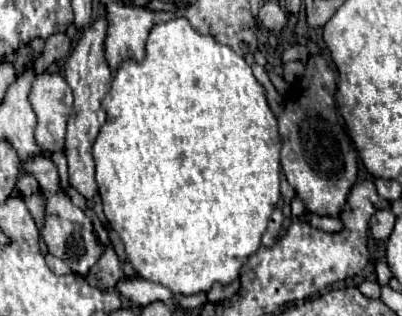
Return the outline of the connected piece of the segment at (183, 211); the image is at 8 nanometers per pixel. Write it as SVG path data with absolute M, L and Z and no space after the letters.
M185 17L155 25L149 33L145 51L147 53L141 63L135 61L121 63L121 67L113 77L111 89L103 99L107 121L101 127L99 137L93 145L93 157L97 167L95 179L97 179L98 193L103 201L103 213L107 221L113 225L113 229L119 233L125 245L127 259L139 277L153 283L161 283L163 287L181 295L193 295L199 291L207 293L217 281L227 285L233 279L237 279L241 265L249 259L249 255L253 255L259 249L261 235L265 233L269 217L280 200L281 137L279 137L278 122L267 105L263 87L253 77L251 67L245 63L245 59L233 53L229 45L215 41L213 35L199 35Z

